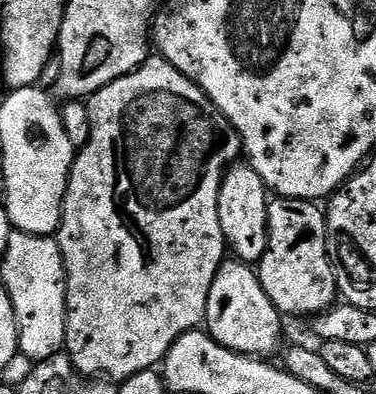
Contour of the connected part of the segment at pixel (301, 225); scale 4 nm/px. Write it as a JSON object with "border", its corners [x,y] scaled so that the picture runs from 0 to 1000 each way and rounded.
{"border":[[[814,503],[718,505],[715,619],[684,693],[745,799],[835,802],[894,774],[891,685],[870,652],[870,548],[856,520]]]}

